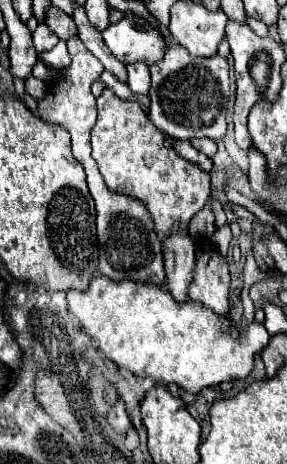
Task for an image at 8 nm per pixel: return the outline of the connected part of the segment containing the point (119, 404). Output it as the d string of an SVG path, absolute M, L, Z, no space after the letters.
M117 397L117 401L113 403L113 407L109 409L107 419L109 419L109 425L111 425L117 433L127 433L127 429L129 429L129 425L131 425L131 419L129 419L129 415L127 415L127 411L125 411L125 403L123 403L121 397Z

